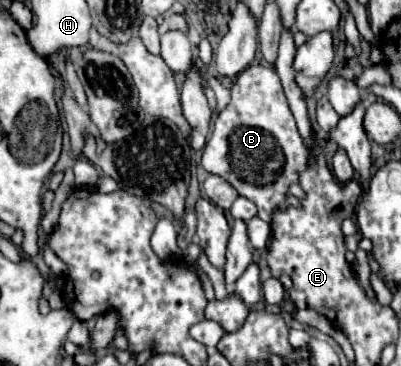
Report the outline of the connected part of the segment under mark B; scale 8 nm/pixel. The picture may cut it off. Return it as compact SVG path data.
M263 64L245 68L235 78L231 102L213 124L213 132L203 148L203 168L225 178L241 196L253 200L259 208L257 216L269 222L275 208L285 208L287 188L299 180L307 160L307 146L299 136L275 70Z

